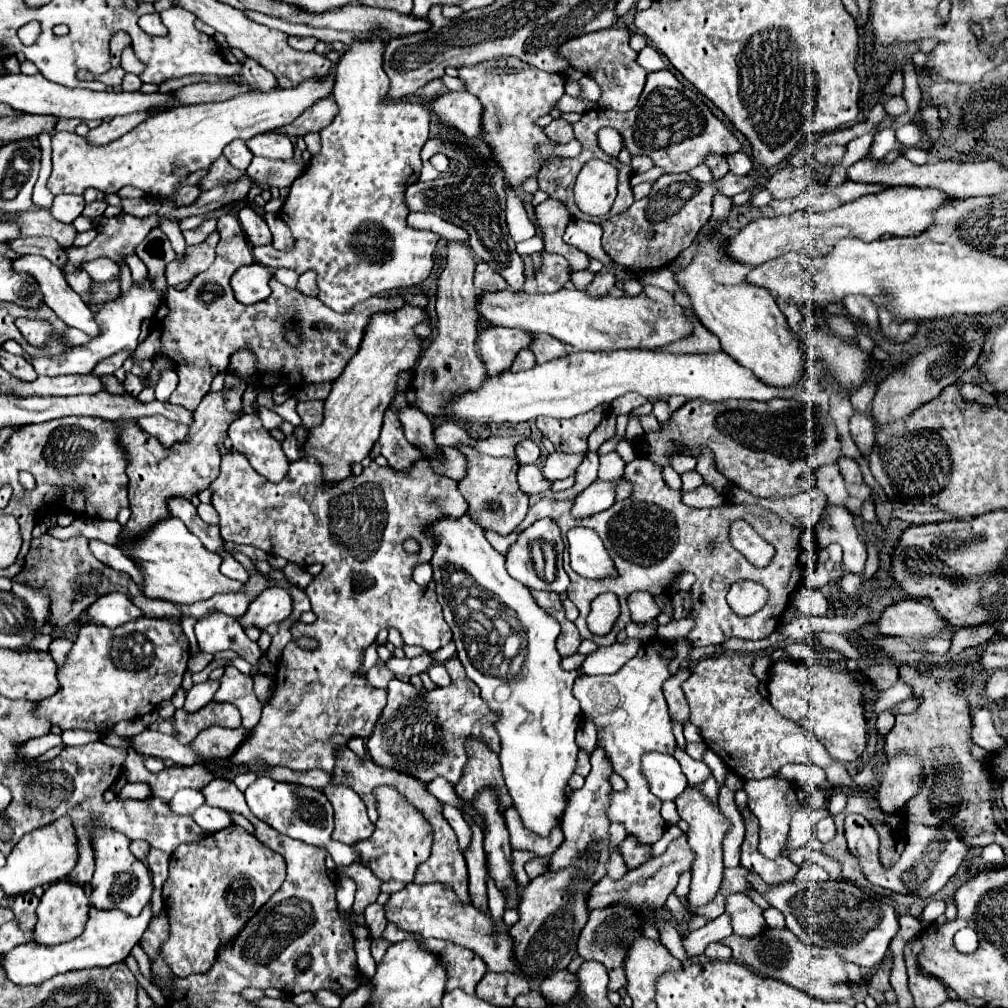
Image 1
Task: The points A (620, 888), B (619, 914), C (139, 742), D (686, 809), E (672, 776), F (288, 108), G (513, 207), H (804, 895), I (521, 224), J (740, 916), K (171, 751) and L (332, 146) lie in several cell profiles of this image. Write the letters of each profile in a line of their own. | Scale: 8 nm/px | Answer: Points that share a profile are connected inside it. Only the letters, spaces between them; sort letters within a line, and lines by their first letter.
A
B
C K
D
E
F
G I
H
J
L

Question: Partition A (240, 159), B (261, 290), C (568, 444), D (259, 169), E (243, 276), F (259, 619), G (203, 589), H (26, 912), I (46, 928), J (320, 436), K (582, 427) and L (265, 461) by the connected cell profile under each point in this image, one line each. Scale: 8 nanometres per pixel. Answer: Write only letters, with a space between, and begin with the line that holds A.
A
B E
C K
D
F
G
H
I
J
L

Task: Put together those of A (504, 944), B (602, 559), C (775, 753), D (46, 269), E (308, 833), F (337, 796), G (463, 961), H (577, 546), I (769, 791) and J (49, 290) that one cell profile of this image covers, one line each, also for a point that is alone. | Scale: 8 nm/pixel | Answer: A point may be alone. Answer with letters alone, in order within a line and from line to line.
A
B H
C
D J
E
F
G
I

